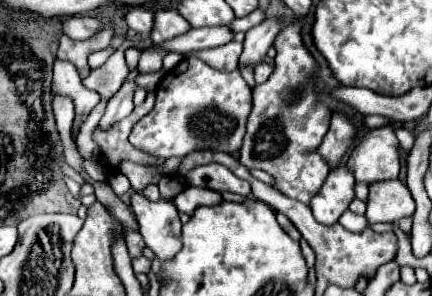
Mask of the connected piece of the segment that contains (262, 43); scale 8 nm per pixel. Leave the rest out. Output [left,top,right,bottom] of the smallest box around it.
[241,19,281,65]

